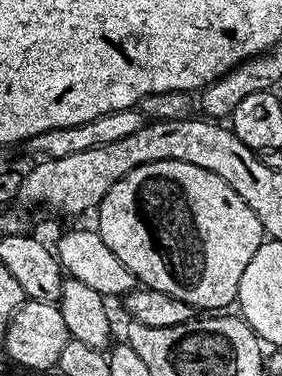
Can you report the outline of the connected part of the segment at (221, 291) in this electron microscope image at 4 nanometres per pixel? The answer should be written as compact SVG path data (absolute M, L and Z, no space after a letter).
M158 160L154 164L142 164L134 168L134 172L122 176L122 180L118 180L118 184L114 184L110 192L106 192L106 196L98 207L98 213L100 215L97 216L94 226L99 230L102 240L106 240L106 248L110 248L110 252L114 252L114 256L118 256L118 260L122 260L126 268L130 268L130 272L136 277L141 287L166 292L166 296L174 296L200 312L220 312L236 302L242 272L246 272L246 264L250 264L254 252L258 252L258 248L266 241L266 235L258 216L254 216L250 204L242 200L242 196L238 196L238 192L234 192L234 188L230 188L226 180L222 180L214 172L206 172L206 168L198 168L194 164L186 164L178 160Z

